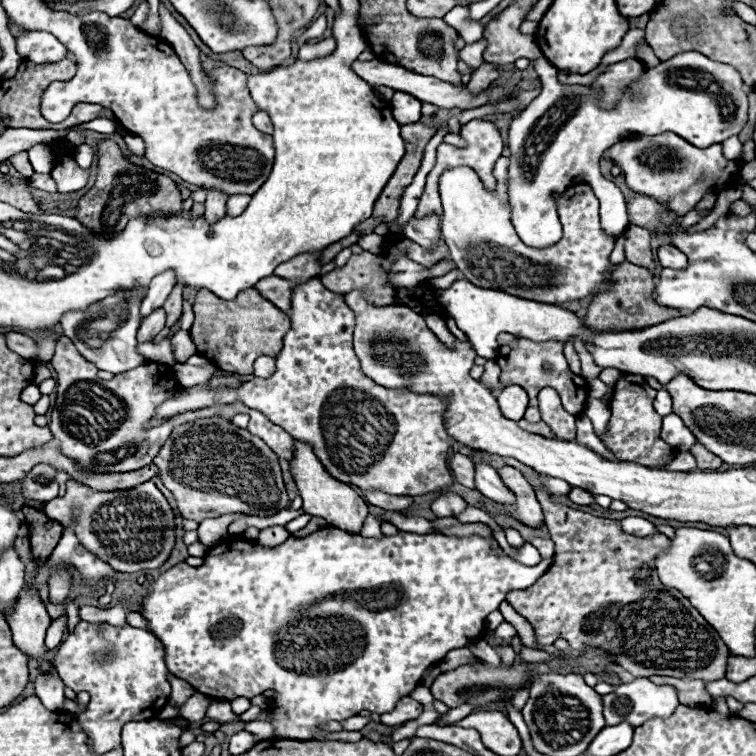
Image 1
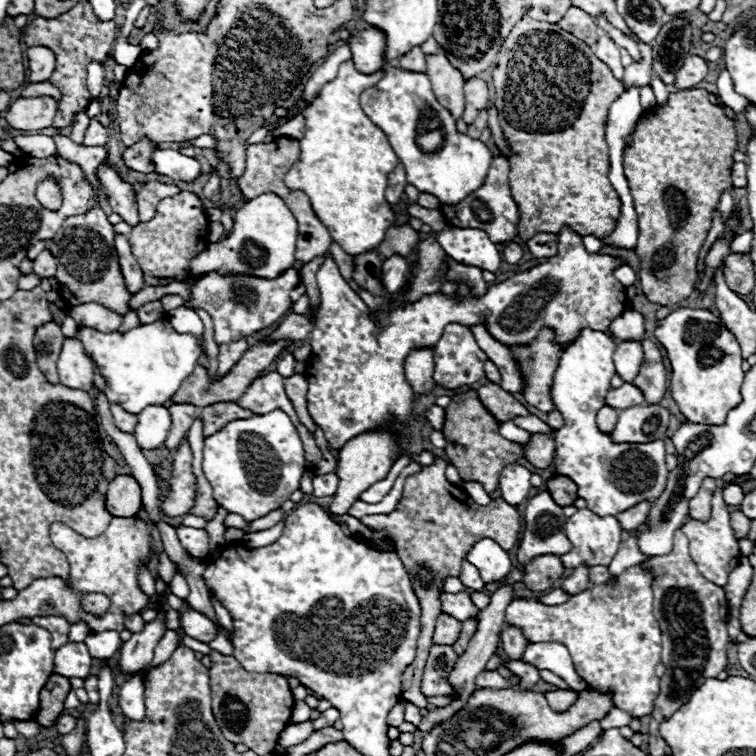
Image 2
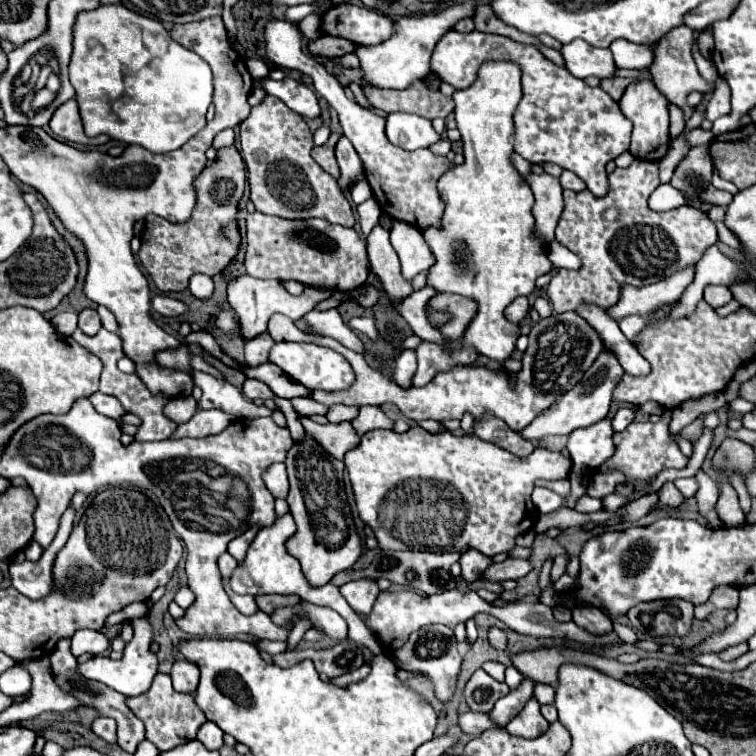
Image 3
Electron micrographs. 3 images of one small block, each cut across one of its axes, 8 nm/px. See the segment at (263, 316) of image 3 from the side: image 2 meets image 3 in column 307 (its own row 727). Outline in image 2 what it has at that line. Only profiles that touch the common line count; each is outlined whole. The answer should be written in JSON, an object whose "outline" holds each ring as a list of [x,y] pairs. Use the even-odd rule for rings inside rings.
{"outline":[[[306,720],[306,722],[300,722],[300,724],[292,724],[292,726],[288,726],[288,728],[282,732],[278,744],[282,744],[284,748],[296,746],[296,744],[304,742],[312,732],[314,732],[312,720]]]}

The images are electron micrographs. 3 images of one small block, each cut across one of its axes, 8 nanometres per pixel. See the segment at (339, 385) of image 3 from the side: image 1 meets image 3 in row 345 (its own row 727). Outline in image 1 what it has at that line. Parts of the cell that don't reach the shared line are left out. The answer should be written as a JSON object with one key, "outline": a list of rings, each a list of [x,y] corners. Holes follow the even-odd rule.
{"outline":[[[326,526],[322,530],[316,530],[304,538],[288,536],[286,542],[266,548],[260,546],[252,540],[242,540],[226,538],[218,546],[210,548],[208,554],[204,556],[204,564],[194,568],[188,566],[186,562],[180,562],[166,570],[154,584],[152,594],[148,594],[142,602],[142,616],[150,622],[152,634],[164,644],[166,650],[166,664],[170,672],[188,684],[192,684],[198,692],[212,696],[212,698],[226,698],[234,700],[238,696],[244,698],[254,698],[266,690],[274,690],[276,698],[272,698],[272,710],[276,712],[276,718],[272,722],[274,726],[274,738],[288,738],[288,740],[312,740],[312,734],[324,732],[320,728],[314,728],[322,722],[328,720],[346,720],[362,710],[376,712],[376,714],[386,714],[394,710],[396,702],[402,696],[408,696],[422,680],[422,674],[438,664],[450,650],[454,648],[464,648],[470,640],[478,638],[480,632],[486,628],[486,616],[494,610],[498,610],[500,602],[506,598],[506,592],[510,590],[522,590],[534,584],[542,572],[554,561],[551,558],[542,559],[538,566],[524,566],[514,560],[510,560],[504,552],[502,556],[494,554],[490,544],[482,540],[480,536],[468,536],[468,538],[454,538],[454,536],[444,536],[444,534],[412,534],[412,532],[398,532],[396,536],[386,536],[382,540],[376,538],[362,538],[362,536],[350,536],[340,528]],[[322,618],[346,618],[352,620],[354,624],[330,624],[328,620]]]}

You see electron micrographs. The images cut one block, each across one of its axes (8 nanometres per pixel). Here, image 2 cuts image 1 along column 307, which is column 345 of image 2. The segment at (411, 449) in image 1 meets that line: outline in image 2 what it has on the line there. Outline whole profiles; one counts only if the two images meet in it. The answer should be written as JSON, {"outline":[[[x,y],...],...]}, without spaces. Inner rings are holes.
{"outline":[[[564,226],[558,234],[556,256],[488,288],[482,298],[458,302],[440,292],[428,294],[394,312],[380,312],[380,320],[372,322],[368,306],[340,276],[338,264],[328,252],[316,274],[322,306],[318,324],[310,334],[314,356],[310,356],[304,372],[308,378],[308,412],[324,430],[328,444],[338,450],[350,438],[386,424],[392,416],[404,426],[402,438],[406,442],[412,388],[406,382],[402,362],[412,348],[434,346],[450,322],[482,324],[502,344],[526,344],[544,326],[556,332],[558,342],[572,342],[582,328],[606,330],[628,304],[626,288],[614,278],[614,268],[622,264],[628,264],[626,258],[586,252],[580,234]]]}

